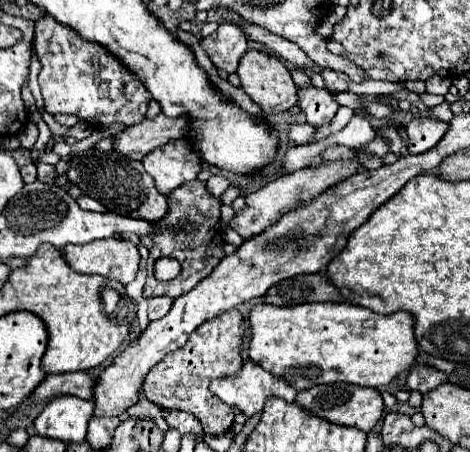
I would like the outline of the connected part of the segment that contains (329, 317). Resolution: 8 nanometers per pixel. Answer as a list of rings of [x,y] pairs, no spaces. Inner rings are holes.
[[[260,303],[250,309],[248,321],[252,331],[248,359],[274,377],[284,379],[296,391],[304,391],[320,383],[354,383],[360,387],[382,387],[388,385],[398,373],[410,369],[418,355],[418,343],[414,339],[414,319],[404,311],[378,315],[366,307],[350,303],[304,303],[294,307]]]

